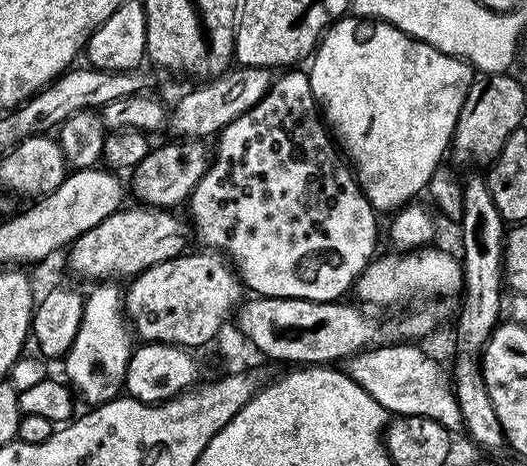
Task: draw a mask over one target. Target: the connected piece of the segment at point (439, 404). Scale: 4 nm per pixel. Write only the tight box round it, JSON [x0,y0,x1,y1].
[344,343,463,430]

